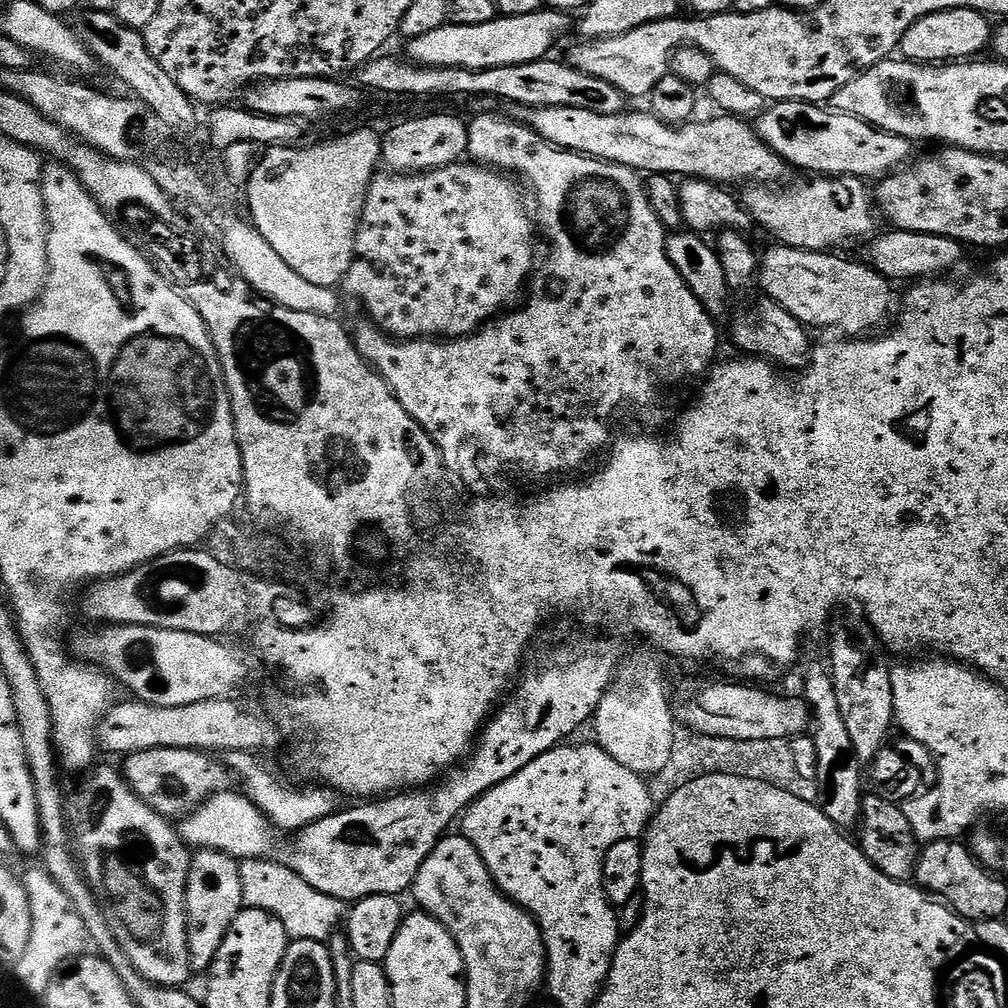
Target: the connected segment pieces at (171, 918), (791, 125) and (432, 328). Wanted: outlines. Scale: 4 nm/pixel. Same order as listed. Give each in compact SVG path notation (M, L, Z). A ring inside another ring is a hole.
M98 768L81 786L80 809L76 816L74 812L74 836L75 839L76 836L80 839L78 852L82 857L82 871L96 895L96 903L106 914L106 922L110 922L110 930L114 930L114 938L118 938L126 958L130 958L138 974L156 984L179 985L184 982L180 980L194 972L188 960L188 914L184 911L184 889L188 886L189 861L176 861L172 856L166 857L164 861L151 860L152 852L148 849L147 842L136 839L140 832L159 830L161 821L158 819L157 809L145 802L137 792L133 792L128 787L128 781L117 769L115 772L112 768ZM108 852L132 852L132 856L108 856Z
M782 100L765 107L755 121L756 133L773 148L787 165L805 168L808 174L819 174L833 178L883 178L889 172L909 163L913 141L904 136L895 136L880 128L870 126L850 114L842 114L828 106L808 104L804 100Z
M461 162L445 168L431 168L429 172L387 175L373 176L372 185L368 187L364 209L360 215L360 225L356 228L356 259L352 261L350 270L344 276L343 291L346 290L354 299L361 300L365 310L372 315L369 317L393 338L463 338L471 336L489 320L499 317L505 309L512 306L507 306L507 304L514 303L519 298L520 291L522 291L522 296L533 275L534 265L537 263L538 228L530 215L529 205L528 208L524 205L524 196L520 193L521 185L511 175L501 174L497 169L475 162Z

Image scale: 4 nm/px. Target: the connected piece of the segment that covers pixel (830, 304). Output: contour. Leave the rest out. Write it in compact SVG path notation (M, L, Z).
M775 247L765 256L763 253L758 264L758 285L764 291L761 293L790 310L805 326L836 328L840 324L844 334L868 334L887 318L893 285L867 263L855 264L836 256L840 254Z

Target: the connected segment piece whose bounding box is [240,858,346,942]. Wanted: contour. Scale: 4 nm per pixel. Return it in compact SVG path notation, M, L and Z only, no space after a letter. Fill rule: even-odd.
M265 858L245 860L240 864L245 905L274 914L292 940L327 941L333 935L334 929L331 928L331 924L335 922L336 916L345 915L345 905L340 902L334 903L331 896L315 892L294 869L283 862L275 864L276 862L275 859Z

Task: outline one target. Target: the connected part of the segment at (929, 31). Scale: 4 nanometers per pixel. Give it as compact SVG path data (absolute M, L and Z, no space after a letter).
M951 8L950 10L942 10L941 12L931 12L928 16L916 20L914 26L910 26L910 30L906 30L906 34L902 34L898 49L899 55L903 59L912 61L914 64L964 62L969 58L979 57L983 53L980 51L987 44L989 47L994 40L994 31L992 32L992 28L988 23L990 23L989 17L985 13L974 10L973 8Z

